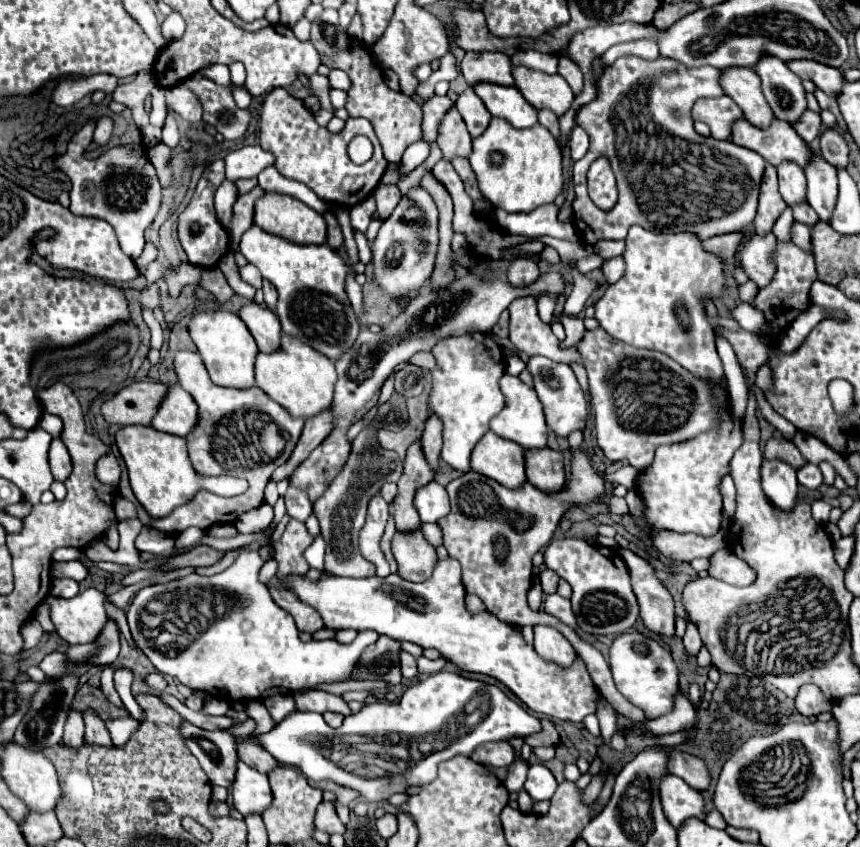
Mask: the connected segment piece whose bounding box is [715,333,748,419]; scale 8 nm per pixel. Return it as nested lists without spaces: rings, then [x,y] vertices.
[[[715,333],[718,355],[723,363],[729,387],[729,398],[734,416],[742,419],[748,402],[748,387],[732,346]]]

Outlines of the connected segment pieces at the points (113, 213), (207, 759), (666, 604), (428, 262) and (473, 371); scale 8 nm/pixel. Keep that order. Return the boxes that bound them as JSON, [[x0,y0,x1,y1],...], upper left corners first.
[[58,145,160,260],[182,725,240,789],[620,549,674,635],[370,189,438,299],[430,333,506,473]]

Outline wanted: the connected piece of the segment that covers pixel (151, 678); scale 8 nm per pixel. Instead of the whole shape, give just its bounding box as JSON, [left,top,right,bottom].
[144,673,166,695]

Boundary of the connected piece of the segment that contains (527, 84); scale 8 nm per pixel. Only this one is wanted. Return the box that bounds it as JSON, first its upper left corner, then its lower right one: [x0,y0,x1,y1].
[512,67,574,117]

